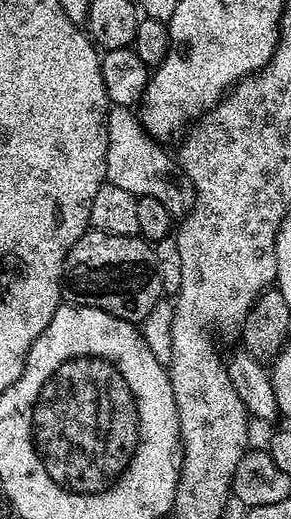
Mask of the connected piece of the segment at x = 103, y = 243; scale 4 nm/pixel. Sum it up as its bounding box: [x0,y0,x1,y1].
[63,229,164,323]

